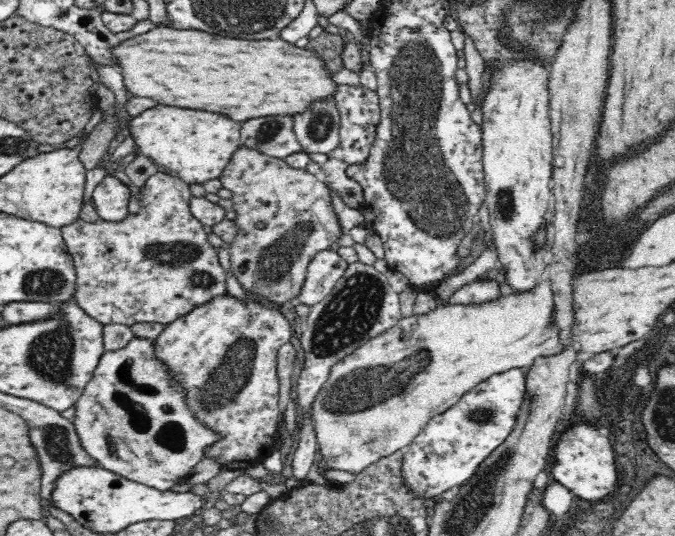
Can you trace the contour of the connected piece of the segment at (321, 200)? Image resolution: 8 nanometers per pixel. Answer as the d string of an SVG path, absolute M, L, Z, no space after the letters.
M240 145L232 160L220 176L222 186L232 192L230 202L236 212L233 219L238 227L236 238L229 244L232 274L240 286L250 294L260 294L270 302L284 303L299 294L299 288L306 278L307 266L314 254L326 250L342 236L338 218L332 210L329 187L316 176L304 169L292 168L285 159L268 156L259 150Z

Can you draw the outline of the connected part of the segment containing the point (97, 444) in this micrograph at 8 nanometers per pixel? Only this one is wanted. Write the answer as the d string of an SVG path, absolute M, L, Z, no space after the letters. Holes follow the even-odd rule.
M135 337L131 339L130 342L124 347L120 347L118 350L105 350L102 356L99 358L98 366L94 369L94 374L91 375L90 382L87 382L86 388L83 390L81 397L75 402L76 413L74 414L74 427L76 428L76 433L80 438L80 443L84 447L92 459L96 459L100 463L102 468L109 470L110 472L118 474L120 477L127 478L128 480L139 482L140 484L149 486L151 489L169 491L172 486L185 481L186 476L200 460L204 460L206 456L205 448L218 442L220 437L212 430L200 425L193 415L193 412L187 407L185 403L185 390L181 387L181 384L177 384L173 380L173 376L169 374L166 365L162 364L155 357L154 340L150 341L147 339L142 339ZM134 404L138 404L142 408L142 412L134 410Z

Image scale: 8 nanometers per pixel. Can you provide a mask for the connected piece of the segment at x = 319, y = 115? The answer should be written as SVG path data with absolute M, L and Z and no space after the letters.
M332 96L314 101L311 109L292 116L293 131L304 152L328 154L338 146L341 116L335 101Z

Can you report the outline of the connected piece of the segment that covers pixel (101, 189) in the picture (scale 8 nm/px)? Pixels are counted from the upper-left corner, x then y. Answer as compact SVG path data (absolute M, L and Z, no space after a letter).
M107 174L93 191L95 209L101 220L118 222L128 214L130 187L117 177Z

